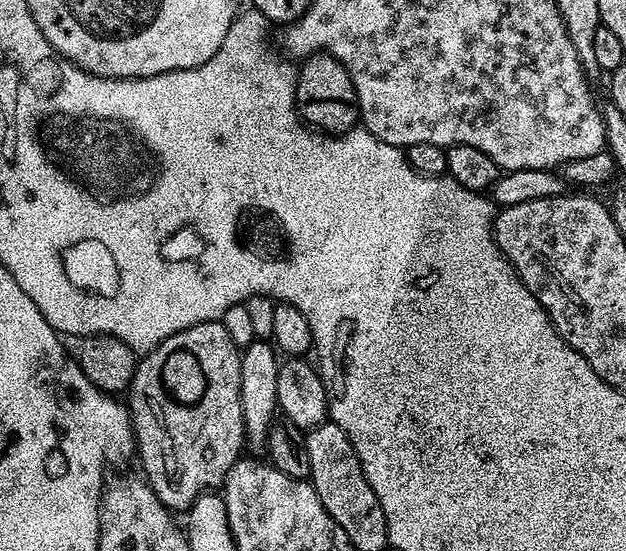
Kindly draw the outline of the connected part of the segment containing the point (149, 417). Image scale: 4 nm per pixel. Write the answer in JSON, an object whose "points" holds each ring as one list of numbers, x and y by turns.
{"points":[[222,320,206,321,200,325,189,327,185,331,177,331,169,335,157,346,152,353,146,354,136,364,135,374,132,375,131,386,129,388,129,408,131,410,131,428,135,430,135,444,137,446,137,461,143,464,142,476,145,478,151,490,157,495,157,499,165,508,172,511,186,511,193,502,208,491,215,491,222,486,224,479,229,475,229,471,235,466,235,462,240,460,242,449,245,449,245,430,243,427,243,412,241,411,241,349,240,346,229,339,229,331,225,331]]}

